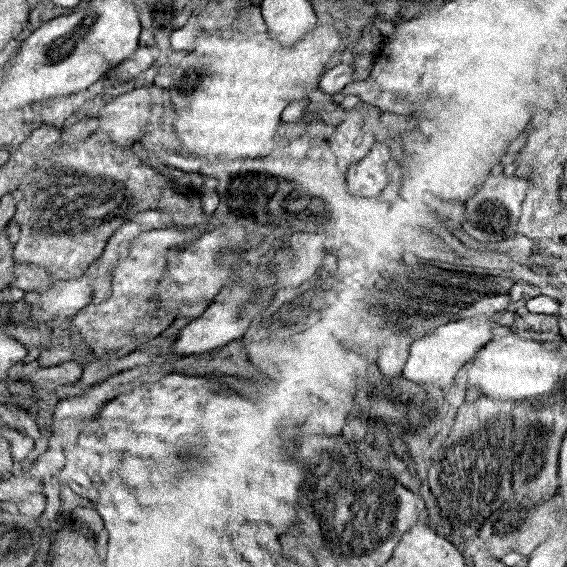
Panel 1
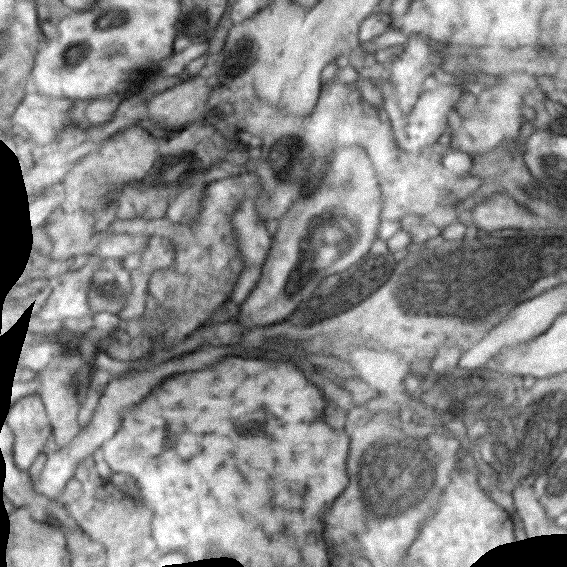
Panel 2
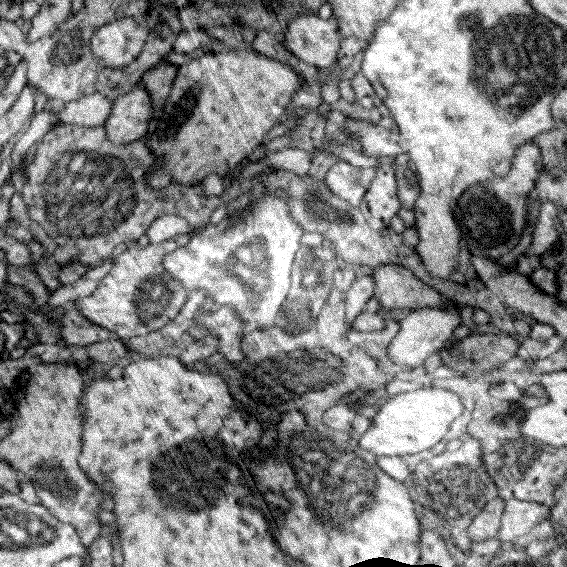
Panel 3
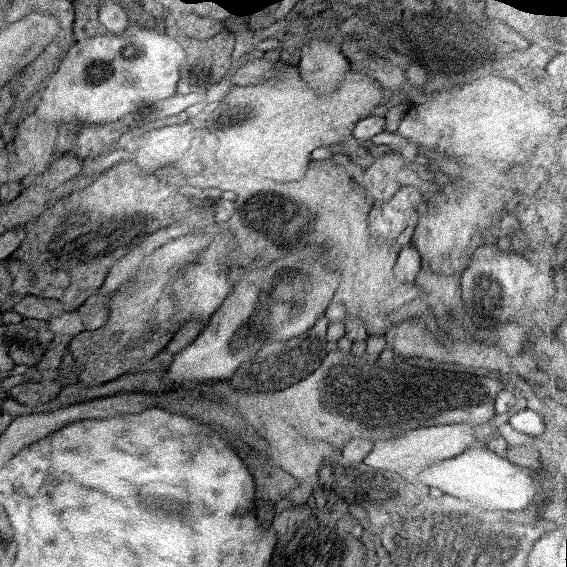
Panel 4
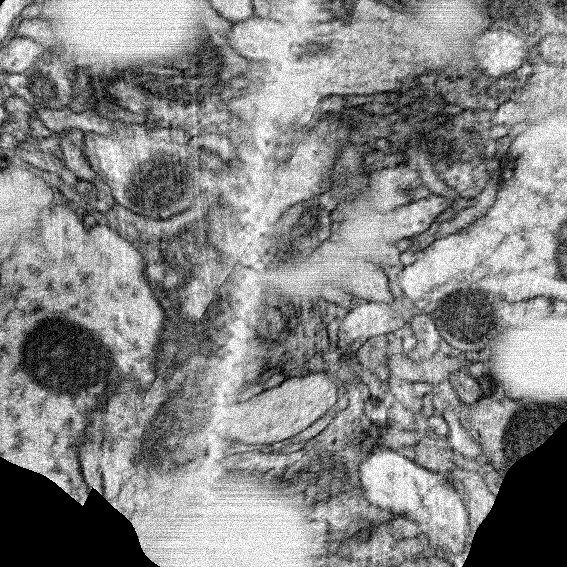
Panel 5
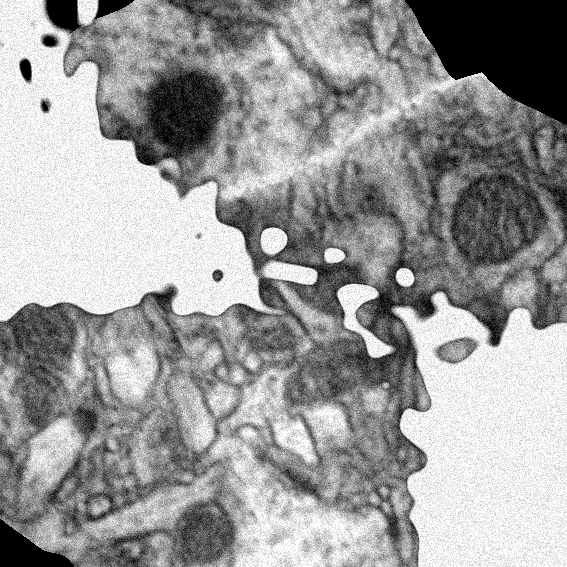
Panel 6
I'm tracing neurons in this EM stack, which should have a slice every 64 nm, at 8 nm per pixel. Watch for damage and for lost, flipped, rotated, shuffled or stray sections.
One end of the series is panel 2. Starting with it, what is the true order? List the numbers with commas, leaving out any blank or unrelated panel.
2, 4, 1, 6, 3, 5

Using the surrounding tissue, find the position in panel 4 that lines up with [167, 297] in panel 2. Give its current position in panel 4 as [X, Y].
[89, 352]

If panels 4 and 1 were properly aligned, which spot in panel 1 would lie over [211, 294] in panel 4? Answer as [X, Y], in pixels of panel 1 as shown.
[212, 278]

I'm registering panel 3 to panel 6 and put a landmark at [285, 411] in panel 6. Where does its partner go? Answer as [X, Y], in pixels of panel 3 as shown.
[367, 216]

